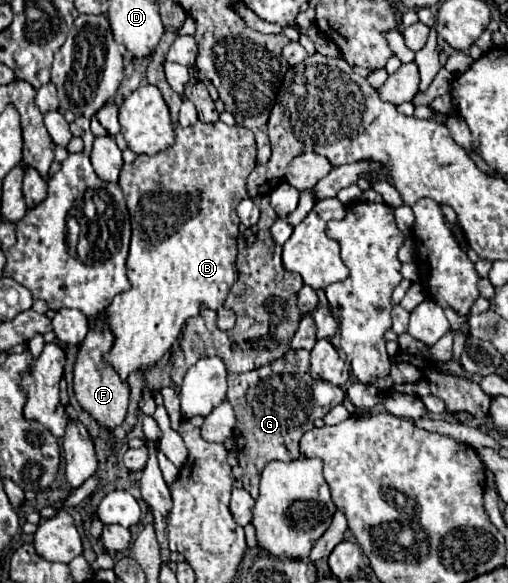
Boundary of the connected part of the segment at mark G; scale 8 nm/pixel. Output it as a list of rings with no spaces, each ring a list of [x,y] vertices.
[[[290,350],[282,360],[266,368],[246,374],[228,374],[228,400],[236,412],[234,442],[240,468],[244,470],[242,484],[252,498],[258,498],[258,482],[266,462],[300,458],[300,436],[314,426],[316,418],[324,418],[332,406],[344,400],[344,390],[310,376],[308,350]]]

